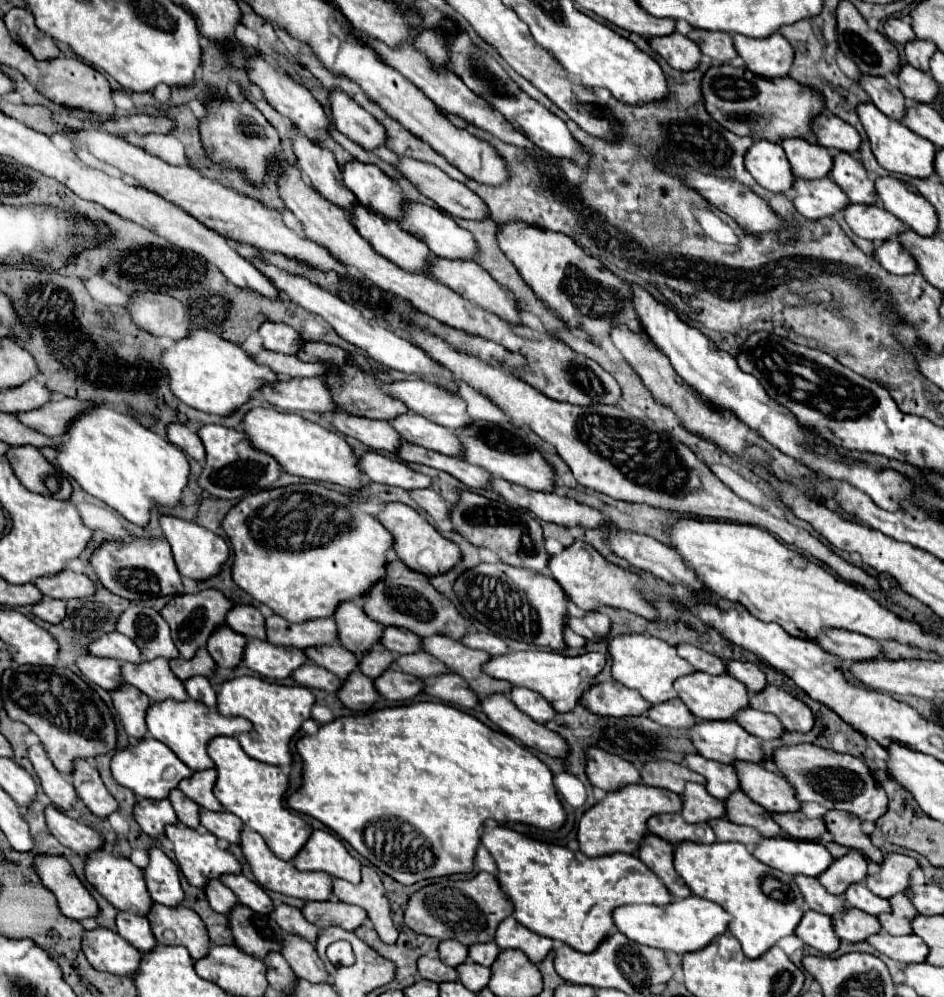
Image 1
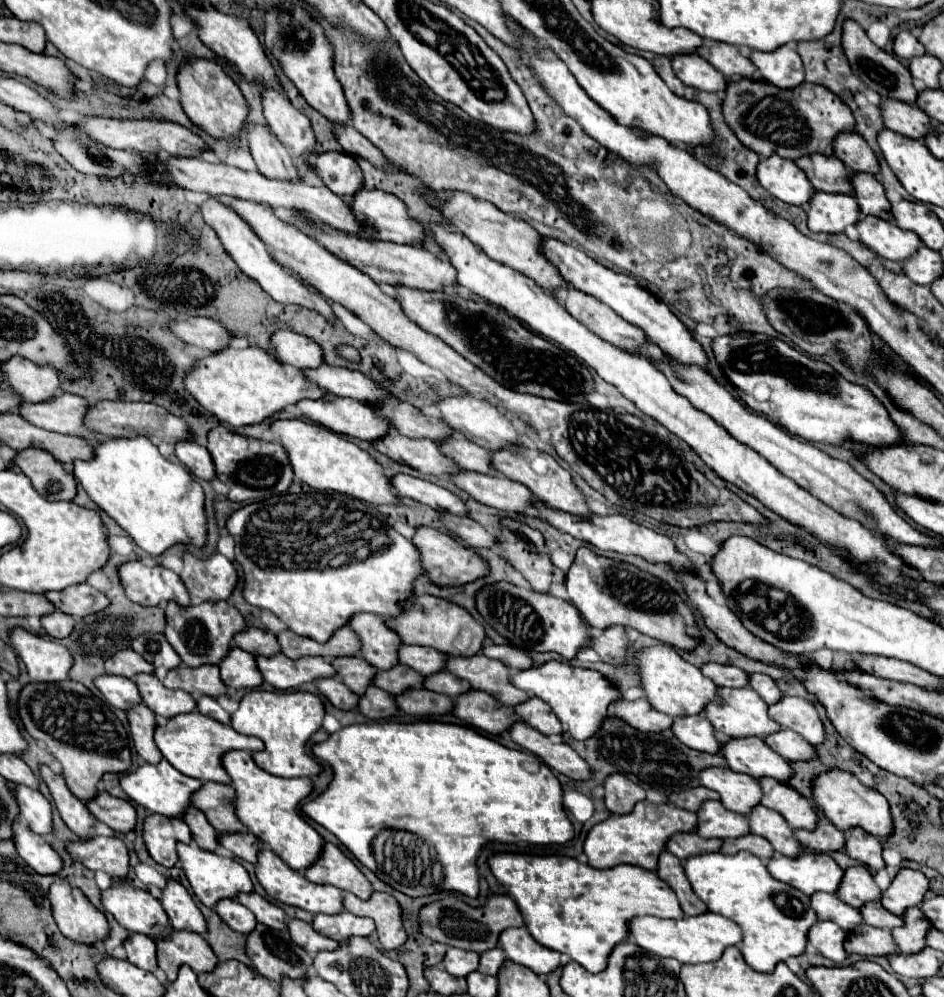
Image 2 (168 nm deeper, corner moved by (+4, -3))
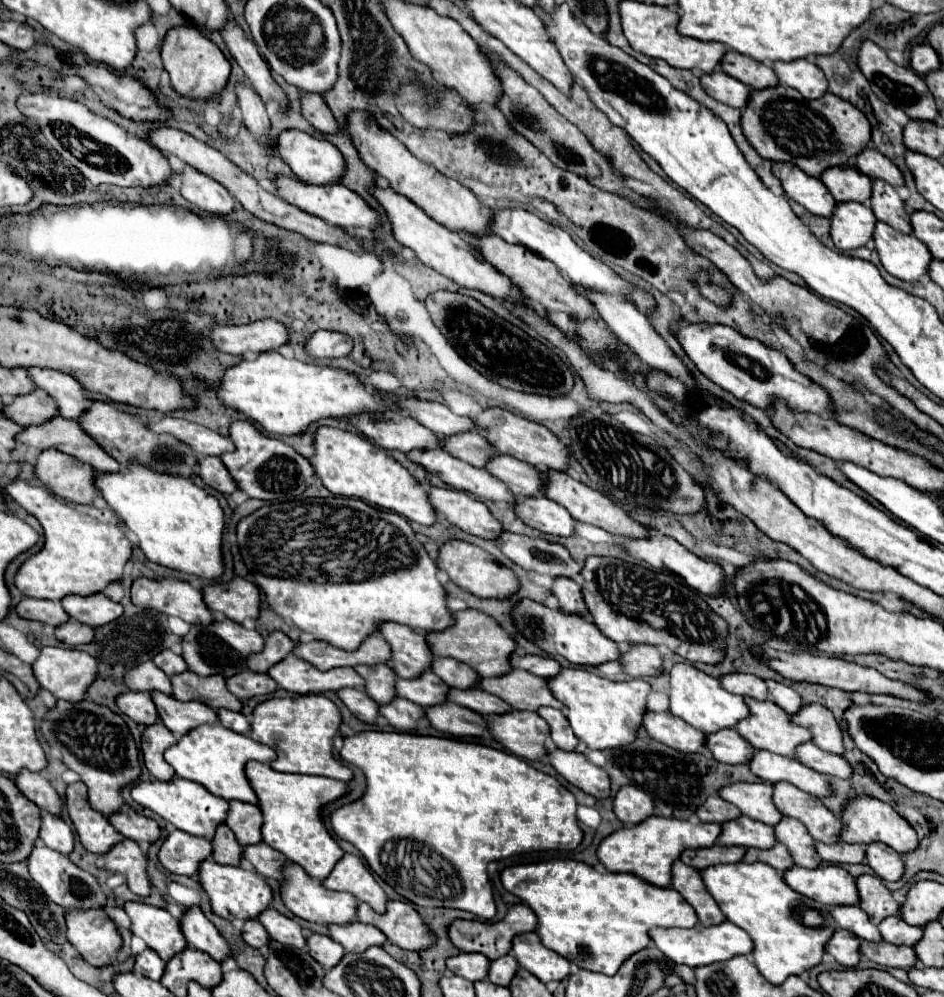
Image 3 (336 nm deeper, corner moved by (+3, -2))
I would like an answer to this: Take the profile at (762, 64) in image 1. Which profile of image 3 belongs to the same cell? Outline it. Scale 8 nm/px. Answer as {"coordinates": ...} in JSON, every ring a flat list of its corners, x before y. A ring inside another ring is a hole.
{"coordinates":[[799,59,799,63,775,63,773,69,781,85,797,89,805,99,819,99,827,93,823,71,807,59]]}

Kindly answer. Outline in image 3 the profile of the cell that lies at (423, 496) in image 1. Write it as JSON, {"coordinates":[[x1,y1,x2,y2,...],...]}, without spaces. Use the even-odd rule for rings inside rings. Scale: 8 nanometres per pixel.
{"coordinates":[[503,533,495,545,519,567,531,569,539,575,549,575,553,579,557,577,577,577,581,573,581,567,577,561,569,555,569,551,559,545,551,543,543,537,527,537,527,535,515,535,515,533]]}

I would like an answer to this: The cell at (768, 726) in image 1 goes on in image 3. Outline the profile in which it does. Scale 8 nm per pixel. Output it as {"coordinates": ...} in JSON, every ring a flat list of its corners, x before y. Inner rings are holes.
{"coordinates":[[803,743,803,747,799,747,797,759,803,765,807,765,823,775,831,775,831,777,839,777,839,779,849,779,853,775,851,765,841,755,831,755,813,743]]}

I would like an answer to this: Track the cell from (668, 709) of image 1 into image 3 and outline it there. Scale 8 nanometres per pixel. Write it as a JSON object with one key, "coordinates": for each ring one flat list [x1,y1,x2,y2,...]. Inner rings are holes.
{"coordinates":[[735,729,707,735,707,749,715,759,729,765,749,763,755,755,755,749,751,747,751,743,747,743]]}

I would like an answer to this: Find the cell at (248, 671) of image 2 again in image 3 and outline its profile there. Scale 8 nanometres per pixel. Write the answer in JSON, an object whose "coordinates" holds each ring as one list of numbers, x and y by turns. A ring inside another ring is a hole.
{"coordinates":[[243,671,243,675,235,675,235,679,227,681,227,687,239,699,251,699,277,691,277,683,269,675,259,675,253,671]]}

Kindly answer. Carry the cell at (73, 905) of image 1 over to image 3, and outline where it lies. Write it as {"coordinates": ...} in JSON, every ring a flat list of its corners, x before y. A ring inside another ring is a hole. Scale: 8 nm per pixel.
{"coordinates":[[71,911,65,919,67,939,89,965,113,965,115,955,123,947,123,939,105,911]]}

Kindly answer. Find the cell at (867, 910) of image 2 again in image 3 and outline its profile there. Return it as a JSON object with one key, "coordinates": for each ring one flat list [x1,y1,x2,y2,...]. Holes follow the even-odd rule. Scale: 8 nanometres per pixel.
{"coordinates":[[891,917,883,919,879,925,879,931,883,939,891,945,905,945,905,947,915,947,923,939,923,929,921,927,911,927,907,925,901,917]]}

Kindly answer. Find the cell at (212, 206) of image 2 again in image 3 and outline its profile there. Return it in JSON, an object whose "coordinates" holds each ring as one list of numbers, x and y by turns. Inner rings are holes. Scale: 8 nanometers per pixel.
{"coordinates":[[183,165,179,181,179,193,199,209,213,215,227,215,233,211,233,199,229,191,215,179,197,171,195,167]]}

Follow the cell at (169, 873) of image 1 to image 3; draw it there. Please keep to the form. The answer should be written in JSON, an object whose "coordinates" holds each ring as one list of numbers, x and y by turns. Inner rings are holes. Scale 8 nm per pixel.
{"coordinates":[[199,907,187,909,187,913,183,915,183,921,181,921,181,929,183,929,183,935,189,943,189,947,211,955,217,963,223,963,227,957,231,957,229,943,209,923,209,919,203,915,203,911]]}

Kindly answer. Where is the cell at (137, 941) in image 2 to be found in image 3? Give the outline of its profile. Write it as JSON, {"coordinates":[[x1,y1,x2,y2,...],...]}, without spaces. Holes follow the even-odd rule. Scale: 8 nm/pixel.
{"coordinates":[[145,949,141,955,137,955,133,971,137,975,149,977,153,981,159,981,163,977,163,973,165,973,165,961,159,959,159,955,155,955,155,951]]}

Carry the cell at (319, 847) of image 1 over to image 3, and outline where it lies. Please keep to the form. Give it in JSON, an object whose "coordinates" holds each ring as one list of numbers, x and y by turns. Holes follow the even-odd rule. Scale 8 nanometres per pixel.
{"coordinates":[[345,855,331,875,323,881,327,889,333,891,347,891,355,895,359,901,369,903,373,911,385,913,387,911,387,895,381,889,381,885,375,881,373,873,367,869,367,865,355,857,355,855]]}

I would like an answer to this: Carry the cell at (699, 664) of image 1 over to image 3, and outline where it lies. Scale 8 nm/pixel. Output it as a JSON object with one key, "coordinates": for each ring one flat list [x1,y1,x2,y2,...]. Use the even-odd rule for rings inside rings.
{"coordinates":[[731,673,731,675,723,675,721,683,729,693,735,693,735,695,751,697,751,699,769,699,769,691,767,691,765,681,755,675]]}

